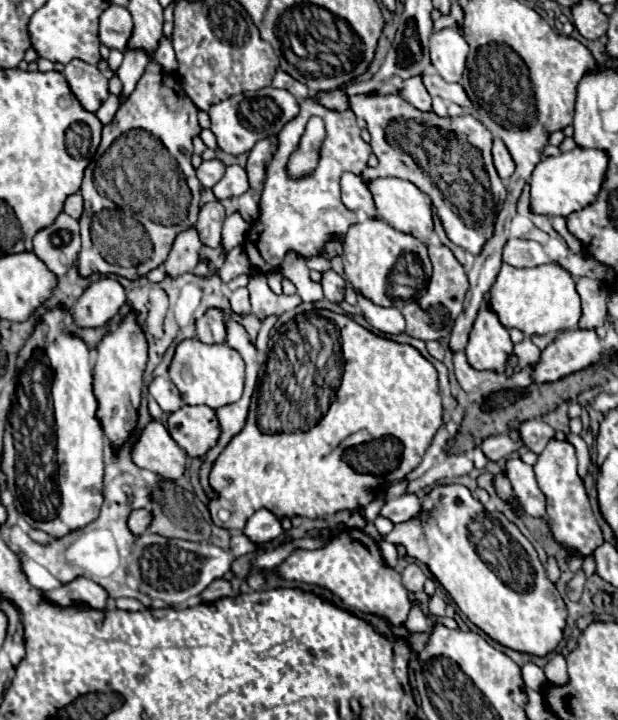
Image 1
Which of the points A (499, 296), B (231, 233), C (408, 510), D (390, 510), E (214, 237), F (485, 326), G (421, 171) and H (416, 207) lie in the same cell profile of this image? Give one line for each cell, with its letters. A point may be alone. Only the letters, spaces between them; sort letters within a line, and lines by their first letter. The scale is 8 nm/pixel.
A
B
C D
E
F
G
H

